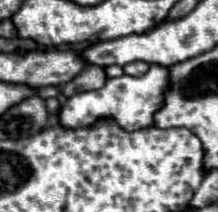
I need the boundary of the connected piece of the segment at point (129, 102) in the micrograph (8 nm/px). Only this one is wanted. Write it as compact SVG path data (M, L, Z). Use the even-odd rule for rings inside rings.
M152 63L146 75L140 75L140 77L122 75L116 79L108 79L100 91L72 95L60 111L60 123L68 129L76 129L76 127L94 125L98 119L110 117L126 131L144 129L154 123L154 113L164 107L164 95L168 91L168 87L170 87L168 67Z

